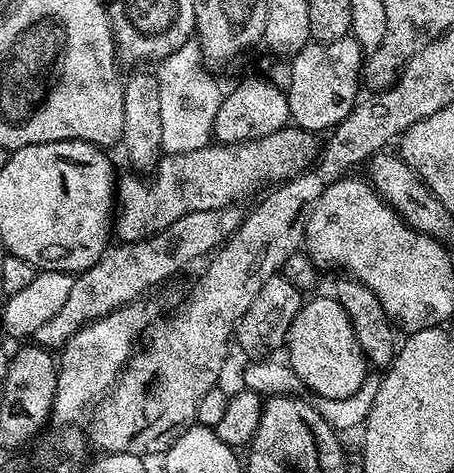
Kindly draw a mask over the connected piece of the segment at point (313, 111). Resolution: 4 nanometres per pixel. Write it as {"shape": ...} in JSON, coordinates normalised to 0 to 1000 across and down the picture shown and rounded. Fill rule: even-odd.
{"shape":[[[771,72],[740,85],[678,89],[639,129],[641,171],[628,178],[648,268],[711,283],[749,262],[793,209],[802,133],[804,112]]]}

